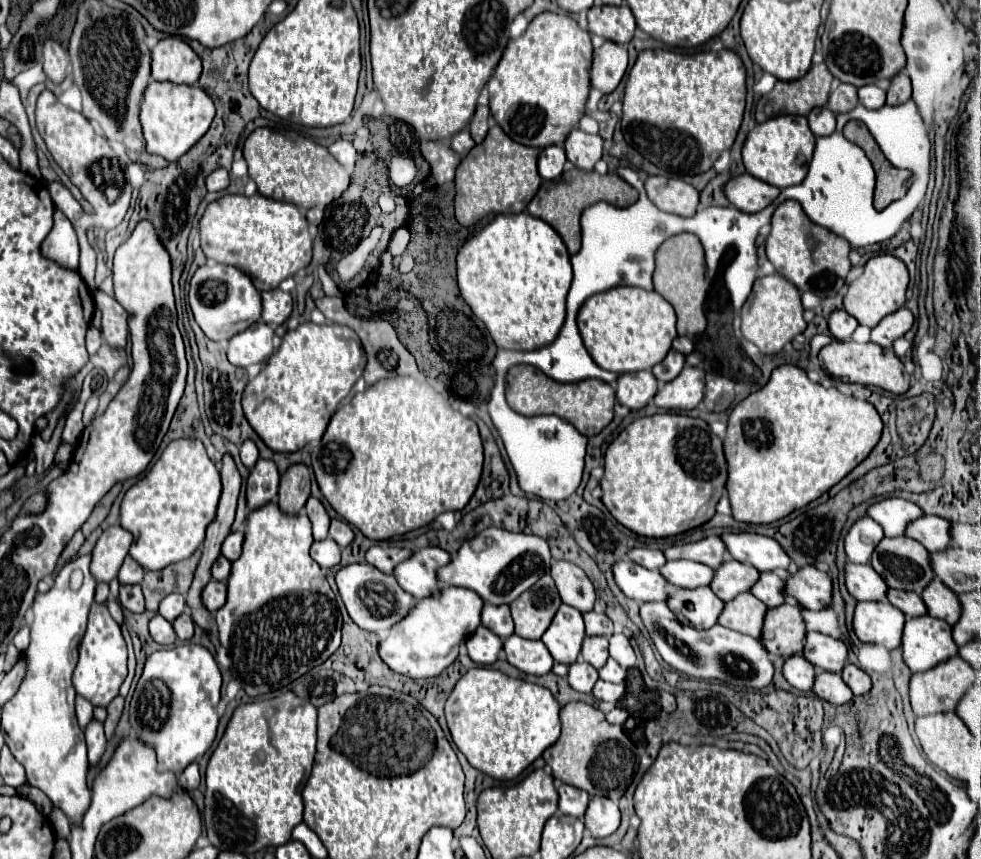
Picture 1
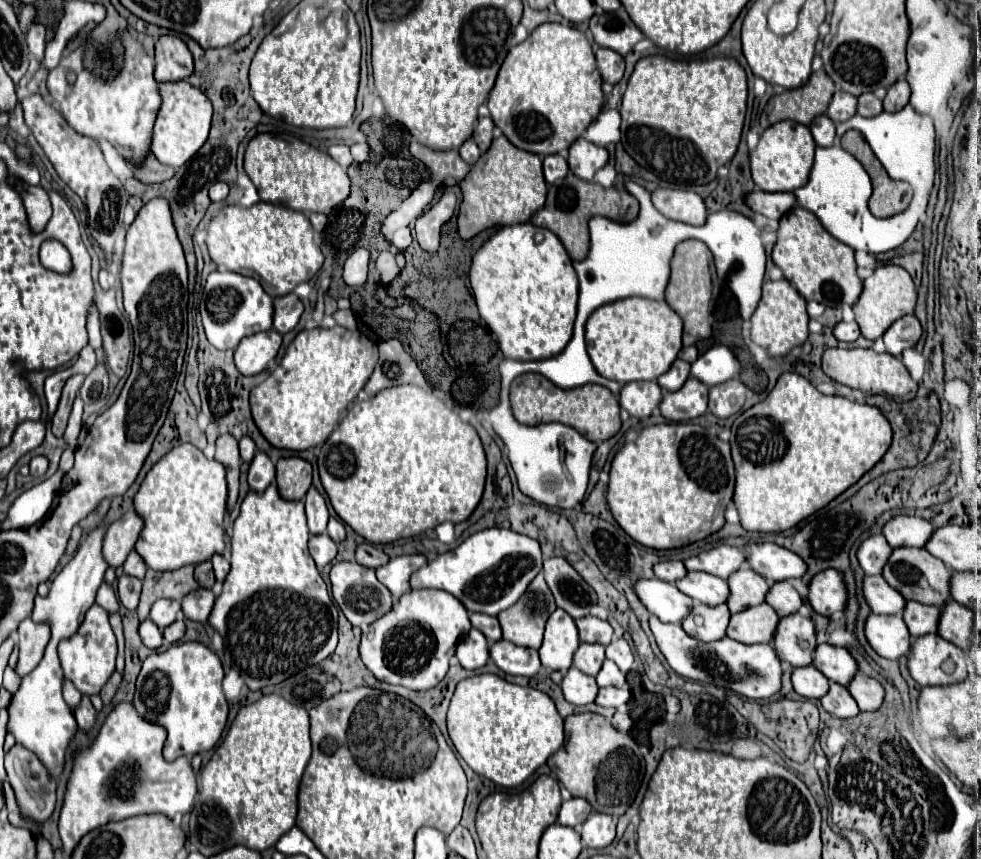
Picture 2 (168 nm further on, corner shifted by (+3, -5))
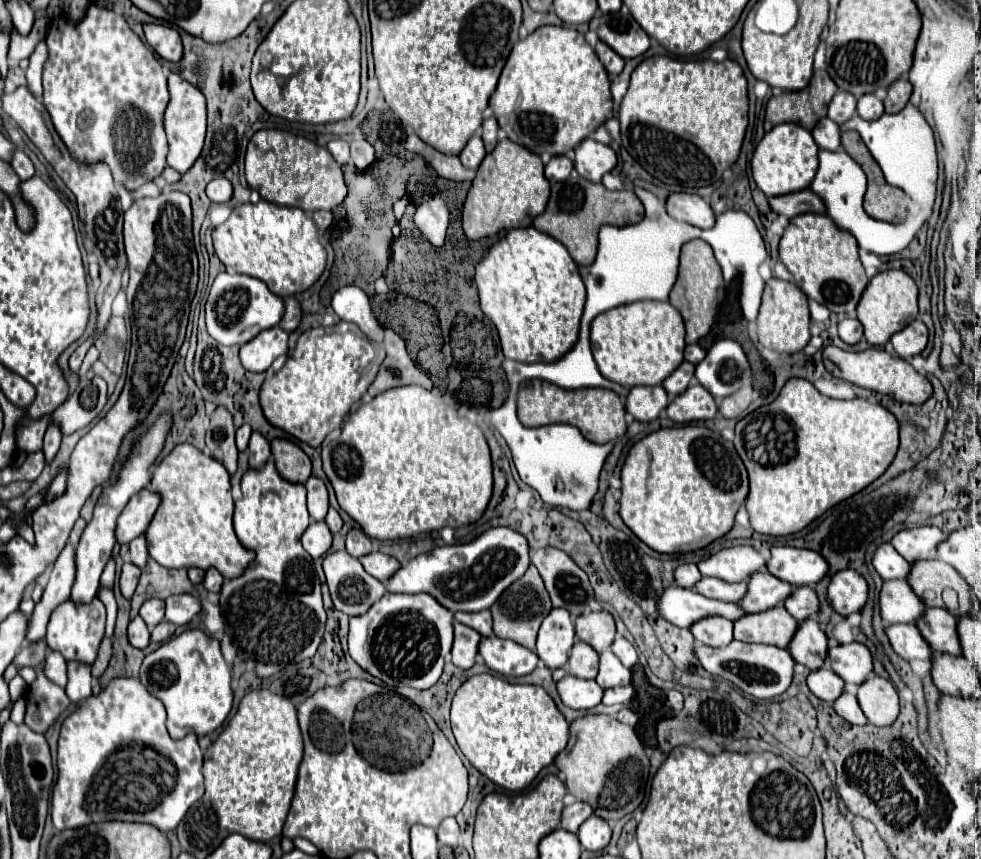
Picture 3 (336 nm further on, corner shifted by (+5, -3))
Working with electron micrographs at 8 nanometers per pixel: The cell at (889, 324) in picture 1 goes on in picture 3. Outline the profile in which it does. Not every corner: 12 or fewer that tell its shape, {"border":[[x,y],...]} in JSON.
{"border":[[922,320],[896,332],[890,342],[900,358],[914,358],[928,344]]}

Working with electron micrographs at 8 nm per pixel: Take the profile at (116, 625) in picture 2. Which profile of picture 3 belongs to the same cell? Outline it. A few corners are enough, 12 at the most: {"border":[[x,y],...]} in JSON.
{"border":[[100,586],[98,598],[106,606],[106,636],[112,638],[116,599],[112,588]]}

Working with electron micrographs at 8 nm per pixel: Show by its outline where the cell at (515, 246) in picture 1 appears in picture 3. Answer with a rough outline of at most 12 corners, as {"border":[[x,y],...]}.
{"border":[[534,226],[476,266],[506,358],[556,362],[576,344],[586,288]]}

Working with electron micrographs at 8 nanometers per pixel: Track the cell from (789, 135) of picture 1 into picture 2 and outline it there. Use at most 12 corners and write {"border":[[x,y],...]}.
{"border":[[808,126],[764,130],[750,170],[764,192],[808,182],[816,142]]}

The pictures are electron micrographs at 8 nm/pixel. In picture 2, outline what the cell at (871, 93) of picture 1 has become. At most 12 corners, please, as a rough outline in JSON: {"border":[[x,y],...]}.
{"border":[[874,94],[858,98],[860,116],[878,116],[882,112],[882,100]]}

